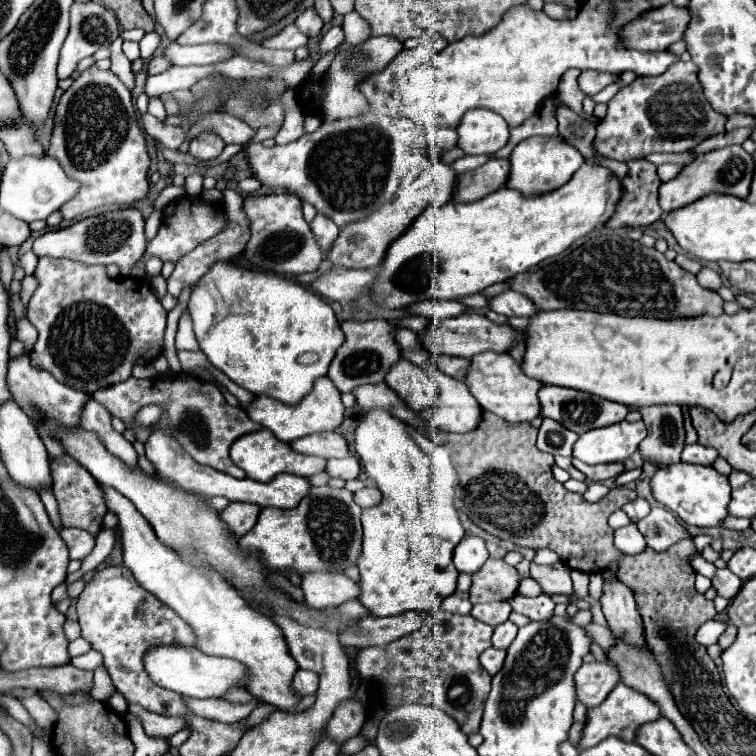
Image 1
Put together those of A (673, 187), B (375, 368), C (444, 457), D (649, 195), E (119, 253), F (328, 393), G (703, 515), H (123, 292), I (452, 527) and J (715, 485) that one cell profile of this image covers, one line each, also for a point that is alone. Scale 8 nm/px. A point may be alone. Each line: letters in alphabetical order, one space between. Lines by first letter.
A
B
C I
D
E
F
G J
H

